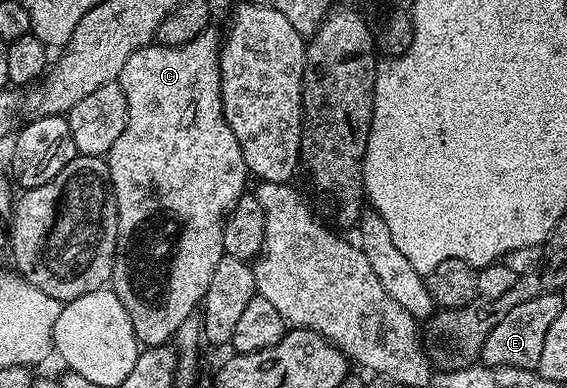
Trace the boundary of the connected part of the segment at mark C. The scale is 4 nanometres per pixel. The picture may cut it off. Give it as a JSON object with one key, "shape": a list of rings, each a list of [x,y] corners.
{"shape":[[[209,30],[198,34],[194,42],[186,42],[186,46],[166,46],[155,42],[148,44],[144,48],[139,48],[130,58],[126,58],[126,66],[122,66],[120,79],[118,81],[120,89],[126,94],[126,106],[128,107],[128,121],[126,130],[118,134],[114,146],[110,146],[107,154],[108,169],[112,179],[112,189],[116,199],[116,209],[118,210],[118,238],[116,239],[115,264],[112,267],[112,278],[110,286],[116,293],[116,297],[126,306],[126,314],[130,314],[130,322],[134,326],[134,334],[141,345],[149,348],[158,348],[167,345],[175,337],[178,326],[182,322],[193,317],[195,310],[201,305],[206,290],[209,289],[211,278],[214,276],[214,269],[218,266],[220,257],[225,255],[224,247],[224,221],[231,209],[236,207],[236,203],[241,196],[245,195],[244,188],[250,181],[250,173],[246,162],[242,158],[242,146],[238,146],[238,138],[234,138],[234,130],[224,117],[222,110],[222,94],[220,93],[220,49],[222,47],[222,36]]]}

